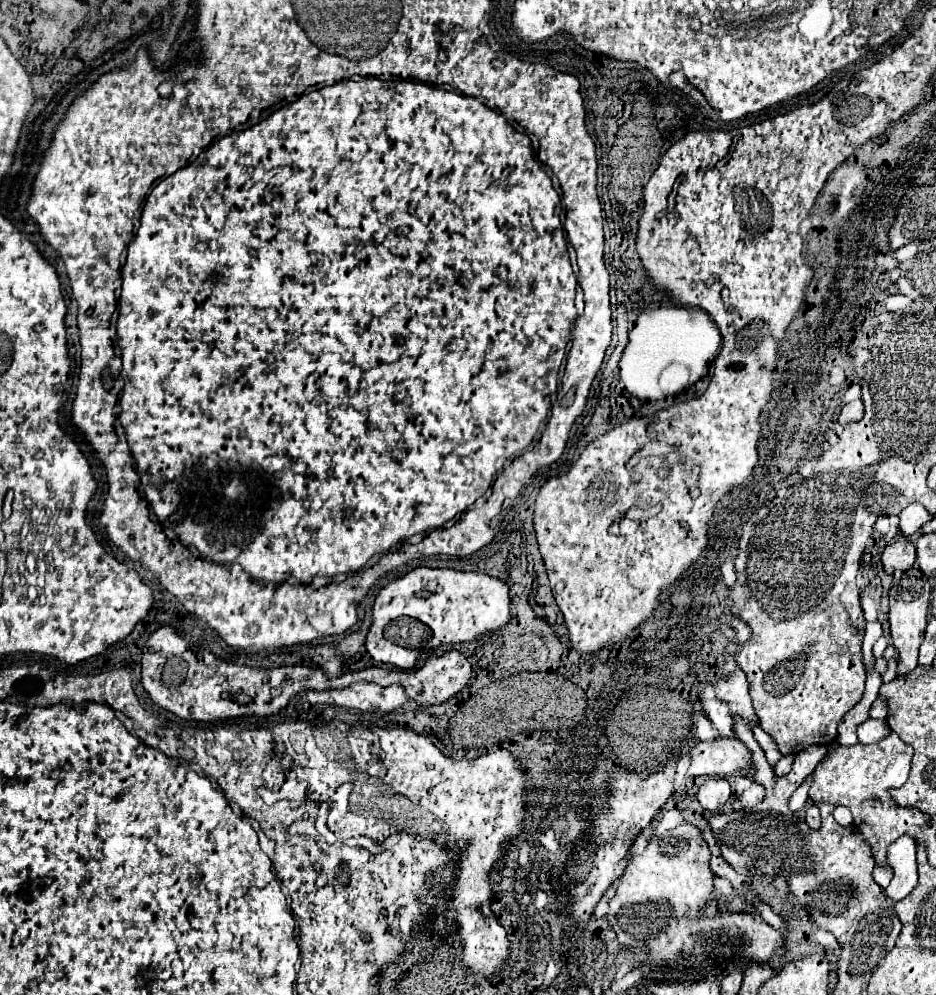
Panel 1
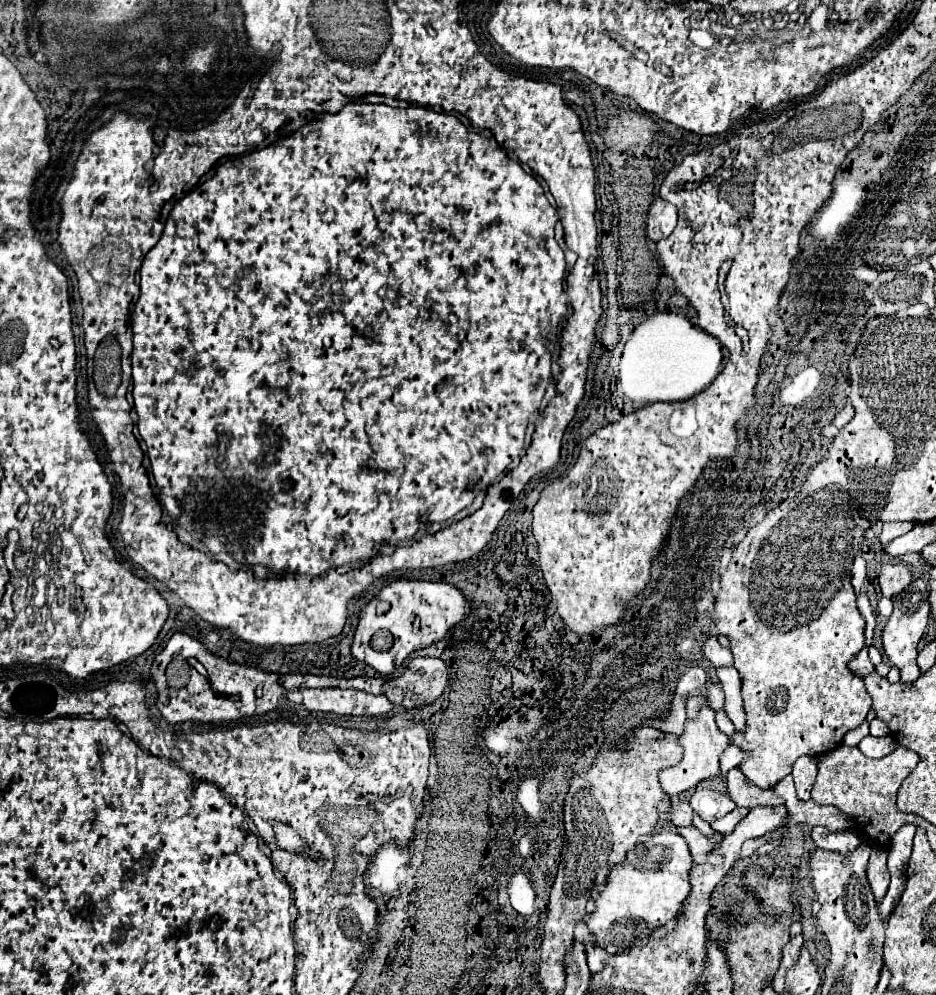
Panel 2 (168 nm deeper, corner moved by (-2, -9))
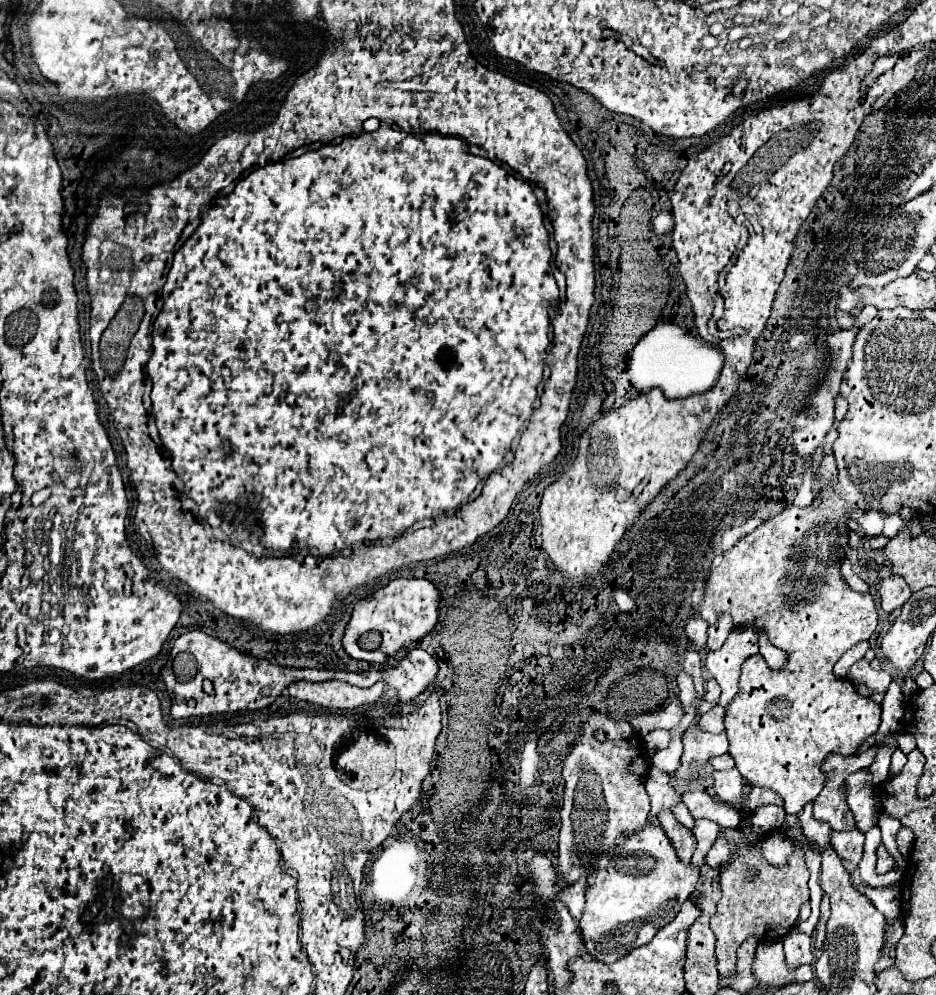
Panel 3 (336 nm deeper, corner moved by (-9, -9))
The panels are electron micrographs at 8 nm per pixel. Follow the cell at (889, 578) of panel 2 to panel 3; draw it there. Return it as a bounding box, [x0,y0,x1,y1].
[878,577,912,613]

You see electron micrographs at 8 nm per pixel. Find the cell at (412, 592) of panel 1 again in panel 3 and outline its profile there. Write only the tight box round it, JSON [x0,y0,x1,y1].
[342,579,440,663]

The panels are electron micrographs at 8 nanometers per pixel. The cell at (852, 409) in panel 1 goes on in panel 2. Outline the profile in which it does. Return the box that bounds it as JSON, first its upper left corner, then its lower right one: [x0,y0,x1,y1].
[833,407,855,429]

